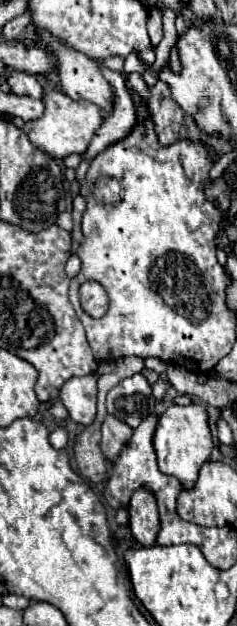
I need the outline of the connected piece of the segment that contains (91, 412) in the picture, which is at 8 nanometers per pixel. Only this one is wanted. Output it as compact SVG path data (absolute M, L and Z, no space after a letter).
M95 374L69 378L59 394L65 404L69 418L77 424L89 426L95 420L95 404L97 404L97 378Z

